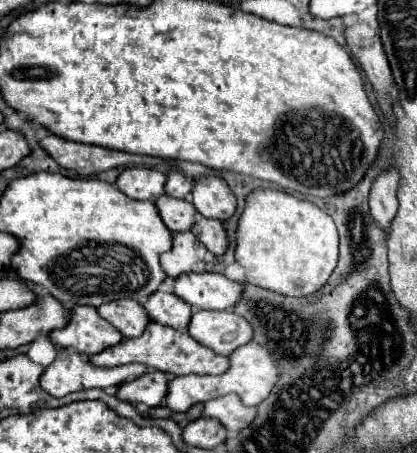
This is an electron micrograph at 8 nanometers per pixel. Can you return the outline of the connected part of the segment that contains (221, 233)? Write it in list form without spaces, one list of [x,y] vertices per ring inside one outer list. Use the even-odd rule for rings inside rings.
[[[198,217],[192,233],[204,241],[204,245],[208,247],[208,251],[212,251],[212,255],[222,255],[228,247],[228,239],[226,239],[226,231],[222,221],[216,219],[208,219],[208,217]]]

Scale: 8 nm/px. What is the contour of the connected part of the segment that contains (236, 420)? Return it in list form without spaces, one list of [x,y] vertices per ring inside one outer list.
[[[226,395],[220,399],[212,399],[204,403],[204,417],[220,421],[228,433],[236,433],[248,423],[252,423],[252,415],[256,415],[256,407],[246,407],[236,399],[236,395]]]

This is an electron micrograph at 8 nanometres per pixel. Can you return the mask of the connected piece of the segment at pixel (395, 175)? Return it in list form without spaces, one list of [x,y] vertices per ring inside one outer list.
[[[390,167],[390,169],[382,171],[380,175],[376,175],[372,189],[370,189],[372,217],[376,219],[376,223],[380,223],[380,227],[384,231],[390,227],[392,217],[396,215],[396,209],[398,209],[398,199],[396,199],[398,179],[400,179],[398,169]]]

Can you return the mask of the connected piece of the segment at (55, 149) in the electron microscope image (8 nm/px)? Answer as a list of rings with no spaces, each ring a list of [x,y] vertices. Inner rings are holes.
[[[46,135],[40,139],[42,149],[64,169],[76,171],[82,177],[112,169],[112,167],[132,167],[132,165],[148,165],[154,167],[158,163],[164,163],[158,157],[146,157],[146,155],[132,155],[124,151],[104,149],[96,145],[84,145],[66,141],[56,135]]]

